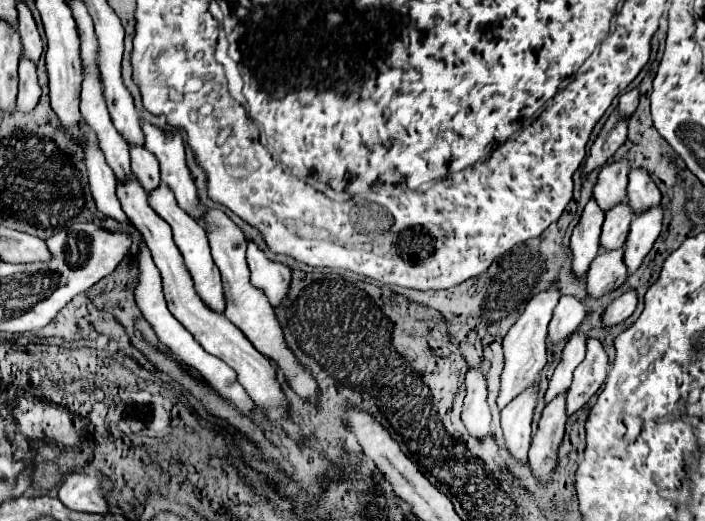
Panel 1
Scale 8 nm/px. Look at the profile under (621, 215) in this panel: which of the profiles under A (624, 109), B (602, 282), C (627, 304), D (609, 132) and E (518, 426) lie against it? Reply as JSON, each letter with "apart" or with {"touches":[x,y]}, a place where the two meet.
{"A":"apart","B":{"touches":[611,250]},"C":"apart","D":"apart","E":"apart"}

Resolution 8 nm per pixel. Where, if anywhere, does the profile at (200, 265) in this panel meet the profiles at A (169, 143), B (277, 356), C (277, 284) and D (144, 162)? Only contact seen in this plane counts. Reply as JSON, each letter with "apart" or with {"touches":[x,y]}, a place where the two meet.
{"A":{"touches":[180,206]},"B":{"touches":[218,270]},"C":"apart","D":{"touches":[154,189]}}

